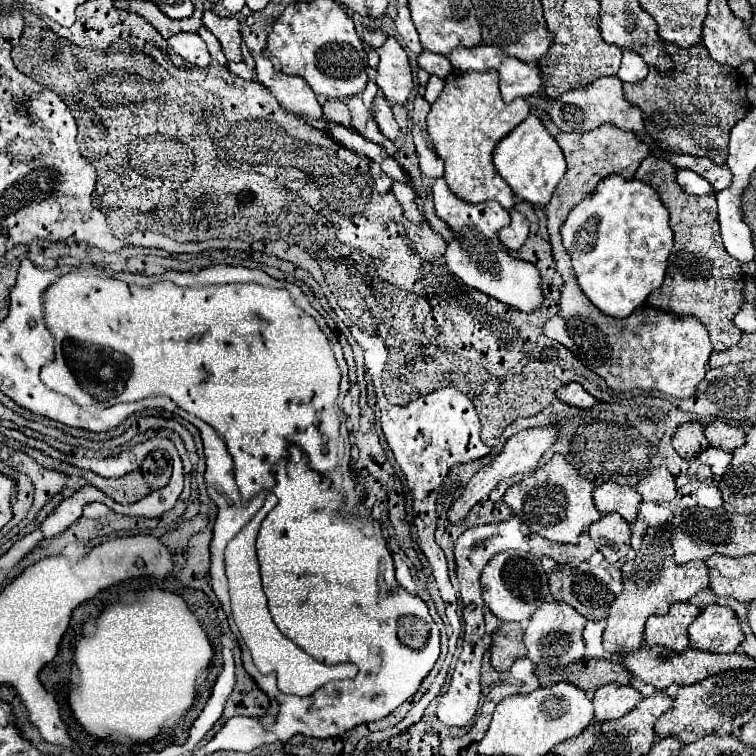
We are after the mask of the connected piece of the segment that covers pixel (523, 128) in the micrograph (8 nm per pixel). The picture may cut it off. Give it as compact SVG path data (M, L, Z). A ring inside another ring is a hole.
M530 115L526 117L508 137L504 137L494 149L494 165L502 179L512 187L512 191L538 207L546 207L550 203L554 187L566 173L566 161L562 149L558 147L556 139L548 133L540 117Z

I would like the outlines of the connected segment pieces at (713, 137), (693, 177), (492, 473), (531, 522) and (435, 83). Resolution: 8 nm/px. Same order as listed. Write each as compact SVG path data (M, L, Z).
M666 43L666 51L676 63L674 73L662 77L658 71L650 69L644 81L624 83L626 99L642 109L646 131L662 149L708 157L716 165L724 165L730 129L744 117L748 107L746 79L736 69L714 63L710 53L700 45L682 49Z
M678 169L676 181L690 195L710 195L710 193L714 193L712 185L704 177L700 177L698 173L688 171L688 169Z
M546 425L546 427L534 427L534 429L524 429L524 431L518 431L516 435L512 435L506 443L504 443L504 447L502 447L502 451L488 463L488 465L484 465L472 479L470 479L470 483L466 485L466 489L462 491L462 495L452 503L452 507L450 507L450 511L446 513L446 517L448 517L448 521L450 523L458 523L458 521L462 521L464 517L466 517L466 513L478 503L478 501L482 501L502 479L506 479L506 477L514 477L514 475L518 475L518 473L530 473L530 471L534 471L536 467L538 467L538 461L540 461L540 457L556 443L556 439L558 439L558 435L560 435L560 429L556 427L556 425Z
M554 455L546 467L536 469L528 479L512 485L504 495L504 503L530 527L532 533L542 535L548 541L574 545L580 533L600 519L598 509L594 509L592 491L592 481L578 475L562 455Z
M432 75L432 77L428 79L428 85L426 85L426 93L424 93L424 99L426 99L428 103L434 103L434 101L438 99L440 91L442 91L442 85L444 85L444 81L442 81L440 77Z

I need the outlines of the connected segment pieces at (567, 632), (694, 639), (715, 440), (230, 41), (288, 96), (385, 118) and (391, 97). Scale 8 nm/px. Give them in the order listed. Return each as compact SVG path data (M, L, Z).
M552 601L540 605L532 615L528 629L524 633L528 659L536 665L548 665L548 667L566 667L570 663L578 663L580 659L584 659L584 639L582 639L584 625L586 619L566 603Z
M708 605L688 627L690 647L710 653L734 653L744 641L738 619L732 609Z
M714 421L714 423L706 425L704 433L706 433L706 439L710 441L712 447L718 447L718 449L724 449L730 453L734 449L742 447L746 441L746 435L740 427L732 427L732 425L722 423L722 421Z
M206 11L202 15L202 23L206 25L206 29L210 29L218 37L226 59L232 63L240 63L242 61L242 55L240 55L240 41L242 41L240 21L232 19L232 17L218 17L216 13Z
M254 55L258 81L282 103L282 107L302 119L320 119L322 107L302 77L286 77L264 55Z
M376 97L374 103L372 103L372 111L374 111L374 119L376 119L380 131L382 131L390 141L396 141L396 139L400 137L400 127L398 127L398 123L394 121L390 103L388 103L384 97Z
M386 37L384 45L376 49L380 65L376 69L376 85L392 105L404 105L412 91L412 69L406 51L394 37Z

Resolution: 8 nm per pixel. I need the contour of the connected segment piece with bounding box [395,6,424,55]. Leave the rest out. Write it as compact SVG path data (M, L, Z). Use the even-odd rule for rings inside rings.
M404 6L398 8L395 26L396 29L398 29L398 33L400 33L400 37L404 39L406 47L408 47L412 53L420 55L424 49L422 49L419 35L411 19L410 10L408 7Z

